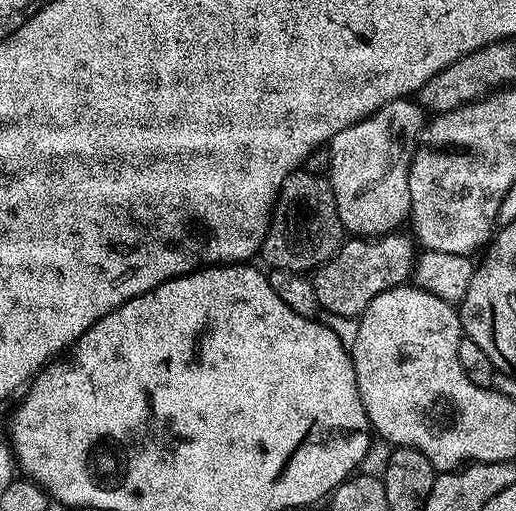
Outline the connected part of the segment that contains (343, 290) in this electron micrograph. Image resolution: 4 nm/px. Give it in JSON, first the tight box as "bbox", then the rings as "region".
{"bbox":[312,232,415,319],"region":[[[405,232],[383,234],[376,240],[350,237],[342,241],[341,249],[328,262],[317,267],[312,275],[313,287],[326,315],[338,314],[341,318],[356,319],[365,311],[367,304],[375,300],[375,296],[410,281],[415,265],[415,242],[408,233],[401,233]]]}

